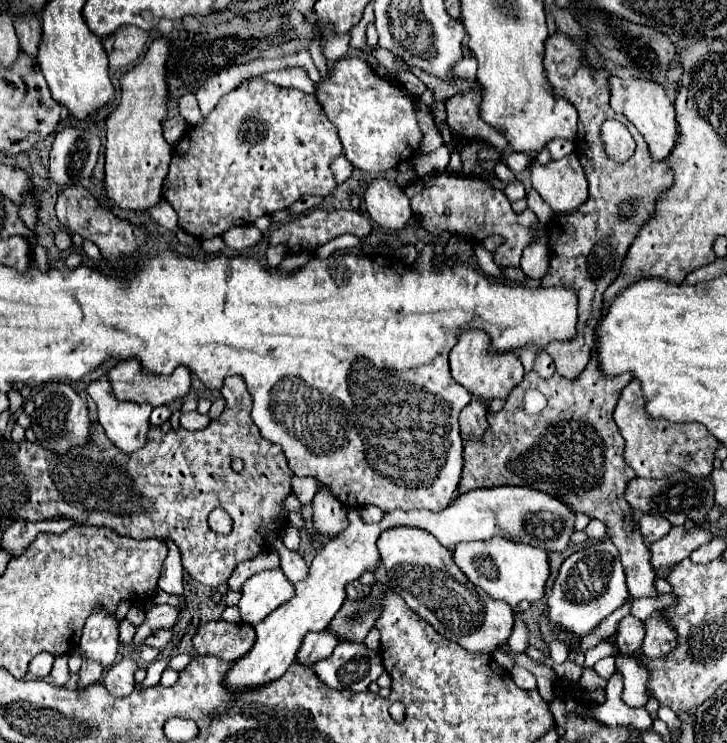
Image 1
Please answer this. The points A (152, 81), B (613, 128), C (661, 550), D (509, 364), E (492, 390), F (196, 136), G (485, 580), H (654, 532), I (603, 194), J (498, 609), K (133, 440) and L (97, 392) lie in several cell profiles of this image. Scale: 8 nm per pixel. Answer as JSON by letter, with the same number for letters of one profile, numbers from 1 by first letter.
{"A":1,"B":2,"C":3,"D":4,"E":4,"F":5,"G":6,"H":7,"I":8,"J":9,"K":10,"L":10}

